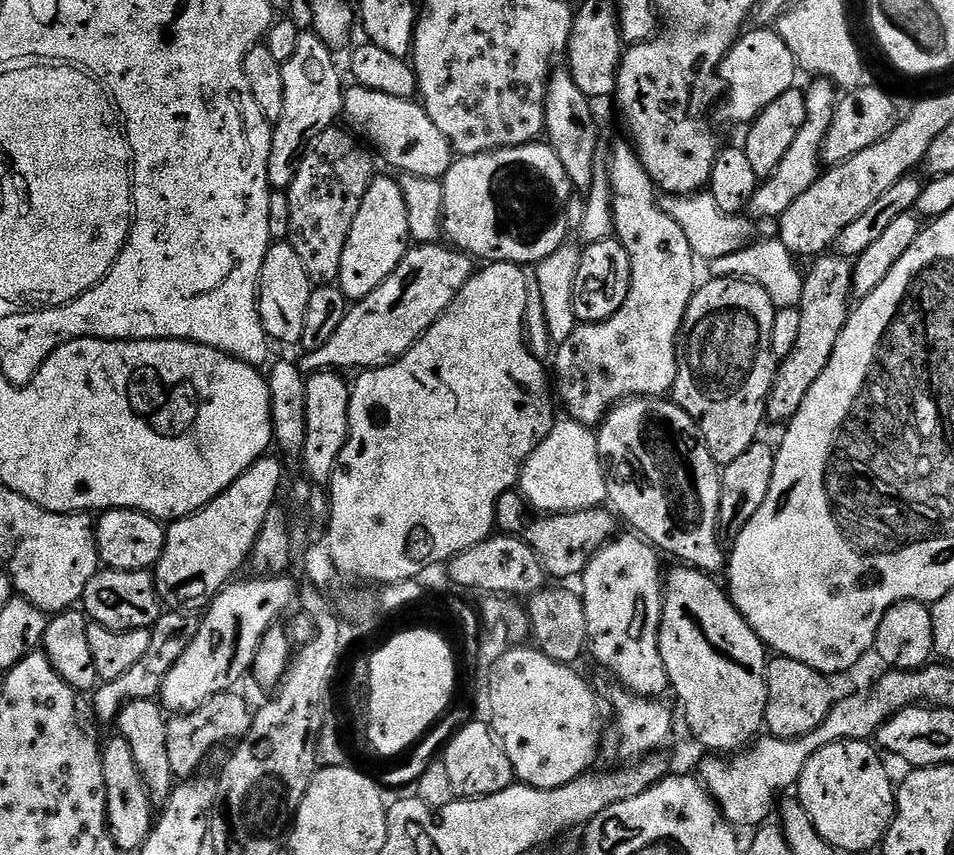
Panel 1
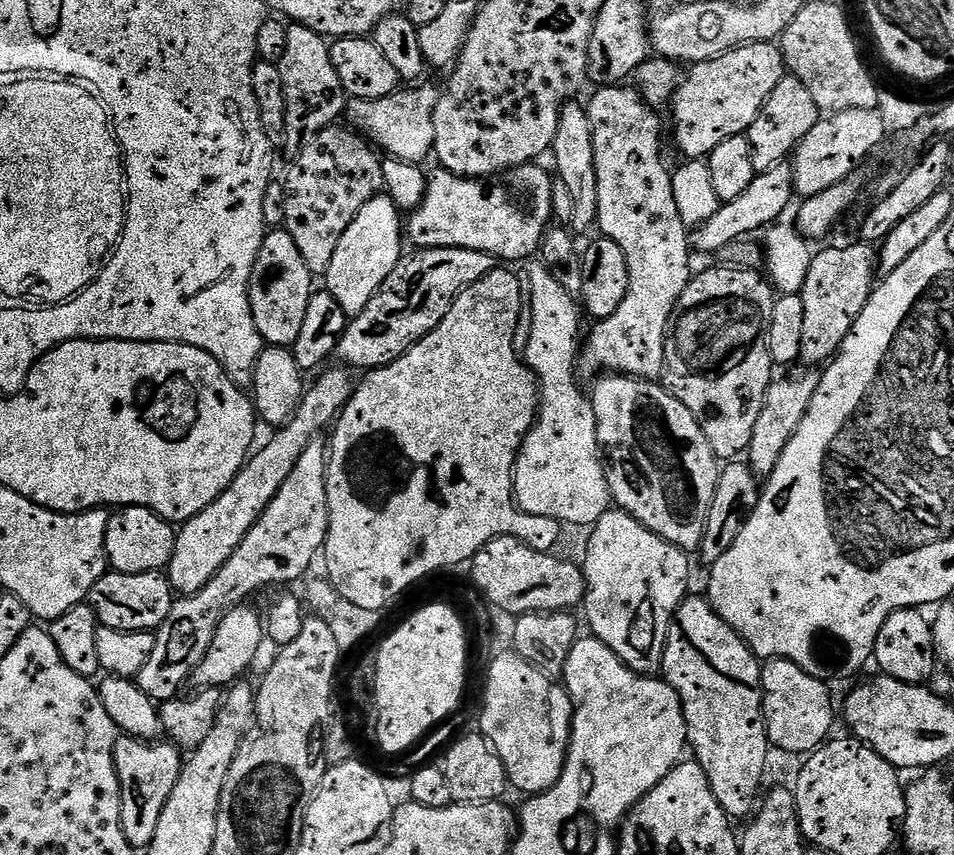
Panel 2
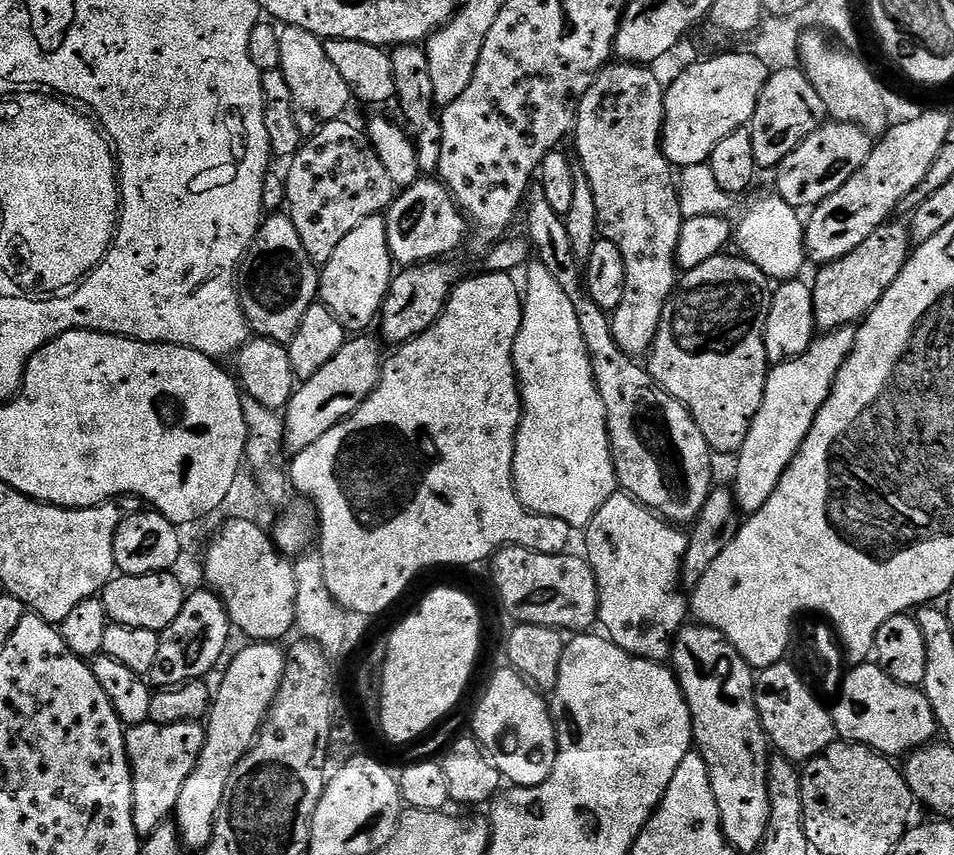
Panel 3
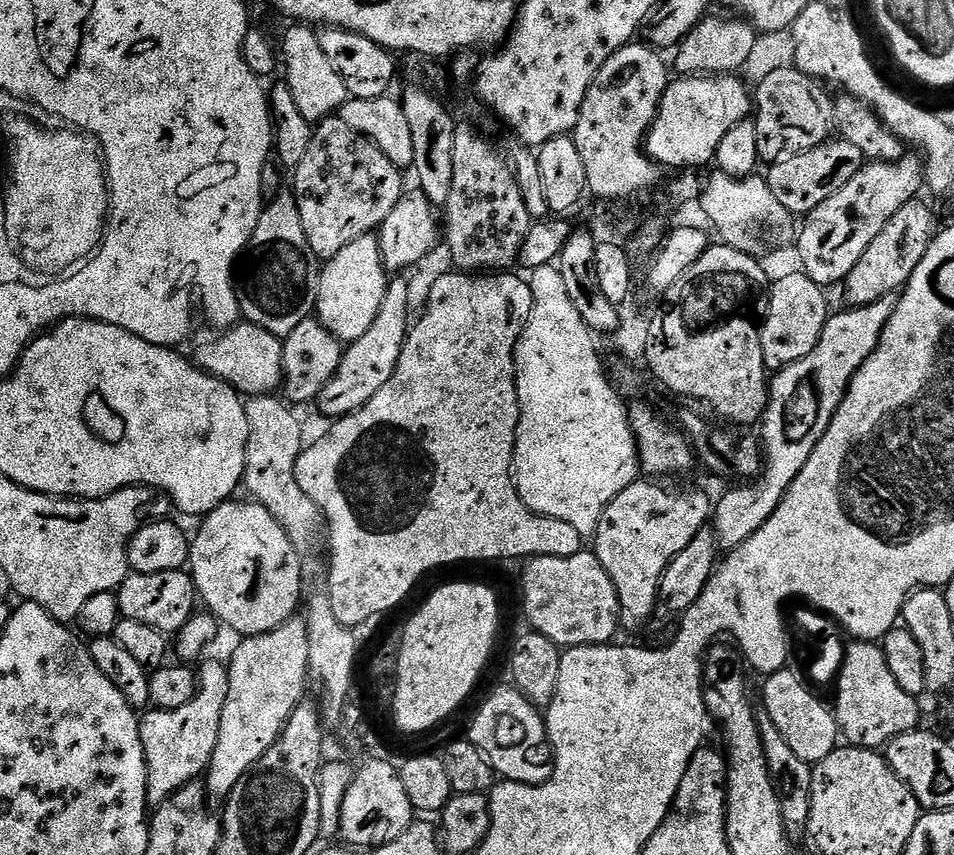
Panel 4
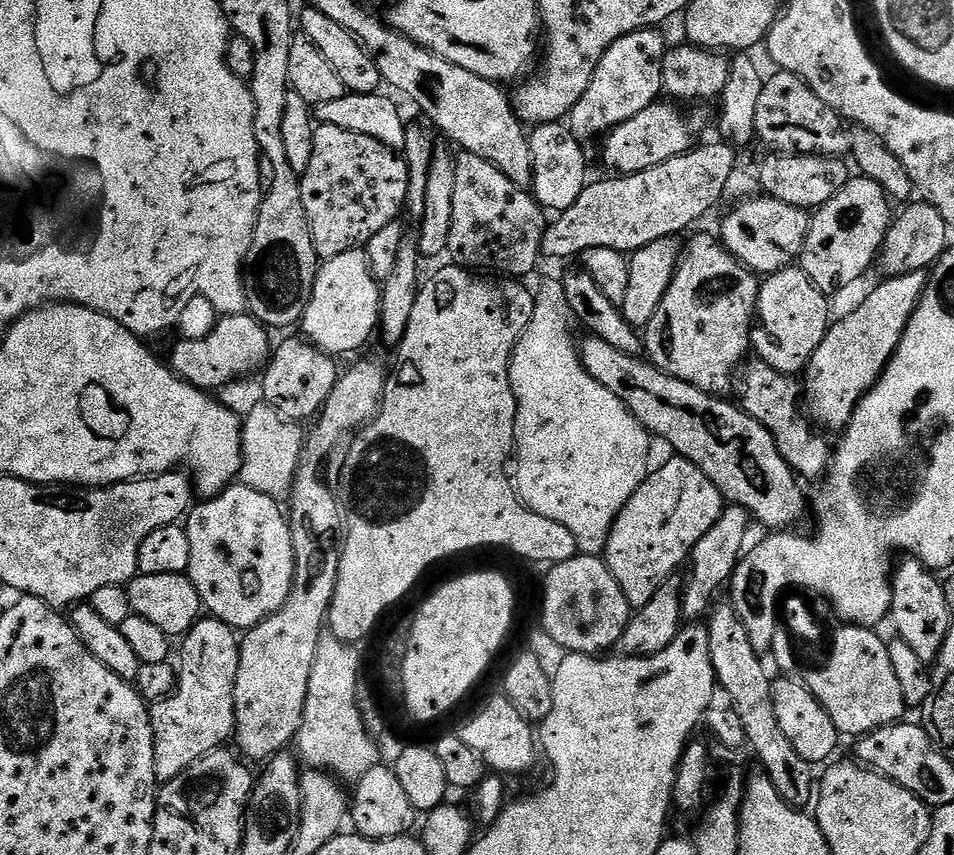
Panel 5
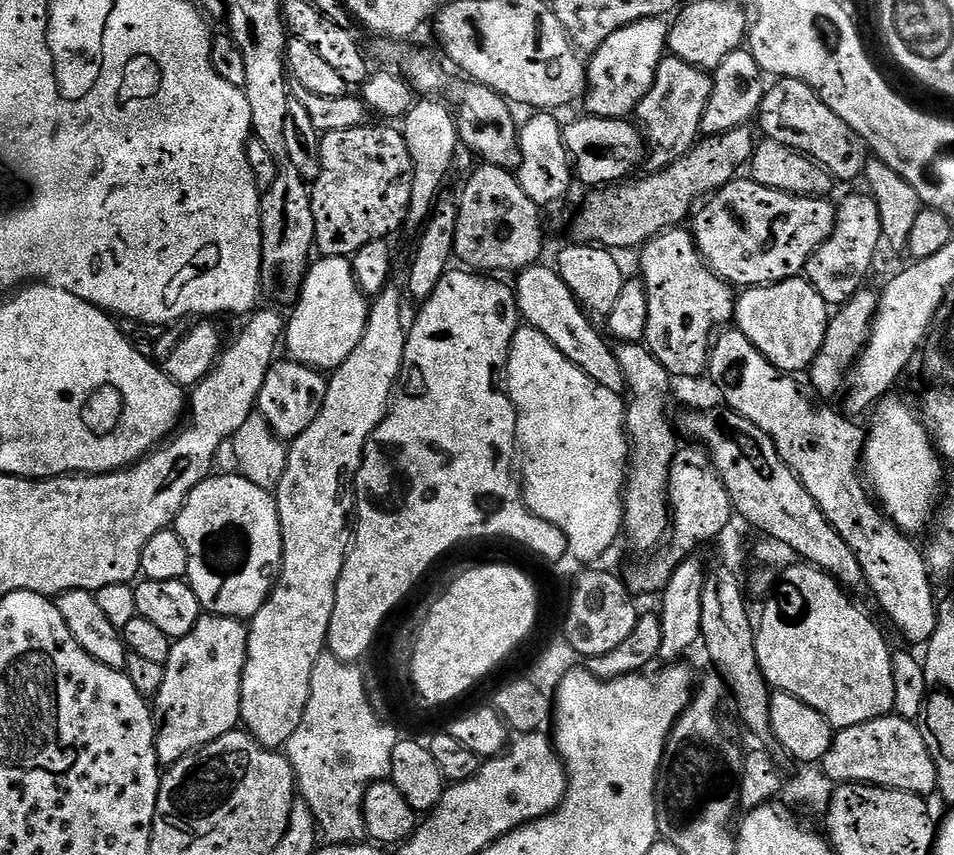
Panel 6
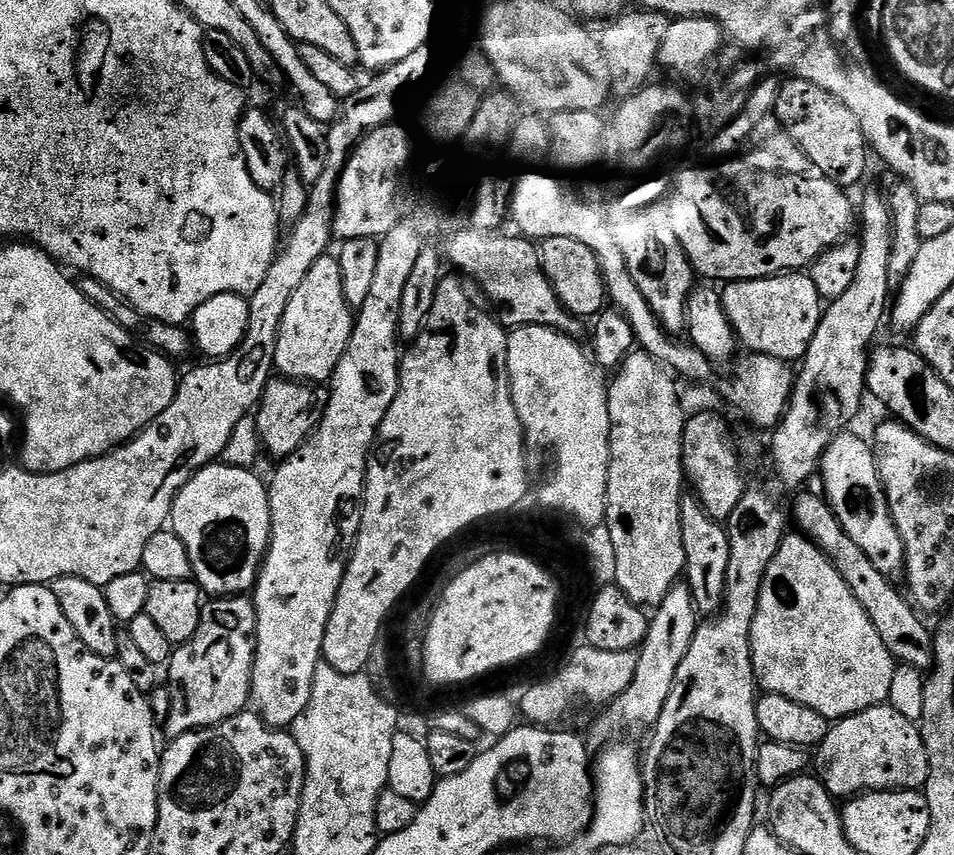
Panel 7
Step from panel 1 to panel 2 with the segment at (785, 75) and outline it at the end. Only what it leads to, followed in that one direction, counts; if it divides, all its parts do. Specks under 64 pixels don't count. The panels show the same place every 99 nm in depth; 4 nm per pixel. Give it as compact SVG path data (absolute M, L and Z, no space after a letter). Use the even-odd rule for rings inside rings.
M775 43L747 44L704 64L691 65L670 101L681 150L704 158L726 138L745 135L785 74L784 56Z

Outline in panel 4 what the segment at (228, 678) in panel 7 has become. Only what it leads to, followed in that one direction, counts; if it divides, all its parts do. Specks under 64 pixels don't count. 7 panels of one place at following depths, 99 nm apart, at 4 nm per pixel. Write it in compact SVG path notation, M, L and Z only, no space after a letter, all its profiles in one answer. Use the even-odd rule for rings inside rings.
M207 660L199 665L201 668L198 668L198 687L194 698L186 702L186 706L178 706L178 710L148 710L140 716L140 741L146 758L146 790L149 805L155 806L166 802L178 790L182 790L182 786L193 783L208 771L214 746L218 746L218 722L222 722L222 706L226 706L230 682L227 667L223 663Z

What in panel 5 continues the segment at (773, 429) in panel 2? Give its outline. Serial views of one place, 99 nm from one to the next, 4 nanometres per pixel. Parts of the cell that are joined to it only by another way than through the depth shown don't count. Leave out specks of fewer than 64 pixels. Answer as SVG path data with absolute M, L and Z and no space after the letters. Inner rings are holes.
M915 272L883 282L845 320L837 324L835 321L829 327L802 373L807 415L821 429L847 428L860 399L878 383L924 293L926 276L924 272ZM725 507L718 522L714 522L714 526L710 526L710 530L706 530L706 534L702 534L700 541L692 548L690 555L692 569L688 572L688 580L683 581L682 610L685 621L696 622L709 615L717 599L716 591L731 581L732 573L735 572L737 563L745 551L744 539L748 536L748 524L750 525L750 517L745 508Z

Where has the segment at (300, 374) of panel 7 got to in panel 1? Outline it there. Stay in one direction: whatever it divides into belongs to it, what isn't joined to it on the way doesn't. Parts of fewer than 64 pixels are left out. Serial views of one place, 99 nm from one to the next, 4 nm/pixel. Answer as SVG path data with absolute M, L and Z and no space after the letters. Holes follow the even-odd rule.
M377 175L366 190L366 198L362 198L362 206L358 206L358 218L354 218L354 226L350 226L350 234L342 250L340 291L352 302L366 298L394 273L409 247L406 198L402 198L400 180Z

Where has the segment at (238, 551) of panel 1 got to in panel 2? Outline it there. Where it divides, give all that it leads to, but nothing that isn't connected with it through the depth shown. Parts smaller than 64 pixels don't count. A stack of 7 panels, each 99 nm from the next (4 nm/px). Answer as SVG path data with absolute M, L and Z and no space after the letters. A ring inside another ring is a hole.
M335 367L324 370L329 372L319 373L321 376L317 378L316 385L313 388L311 385L305 391L304 400L298 406L294 418L284 427L275 429L271 433L272 437L249 455L228 489L217 500L210 502L206 510L179 525L174 554L166 569L173 593L193 596L195 592L202 590L202 586L206 586L206 582L210 582L210 578L214 578L214 574L218 574L218 570L222 570L230 554L238 550L242 538L246 538L266 506L270 506L274 494L282 490L282 482L290 478L290 470L298 466L298 458L302 458L306 446L310 446L310 442L321 435L320 431L328 423L329 427L344 411L354 391L353 373L347 367Z

